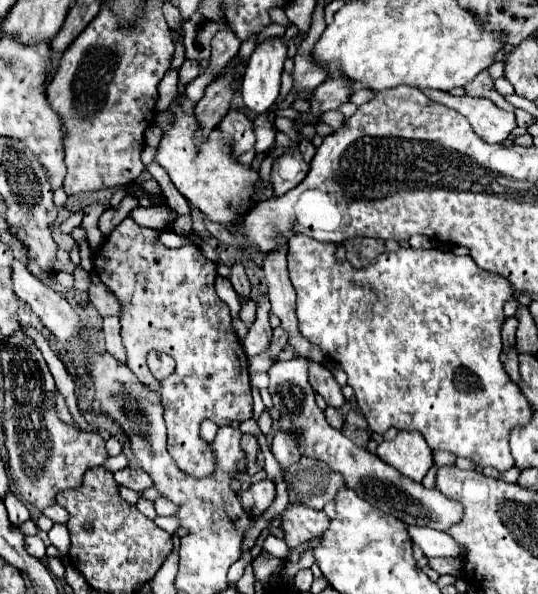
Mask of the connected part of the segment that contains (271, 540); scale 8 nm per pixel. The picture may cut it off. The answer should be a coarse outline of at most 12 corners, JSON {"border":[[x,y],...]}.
{"border":[[270,534],[262,549],[284,559],[288,547],[282,538]]}

